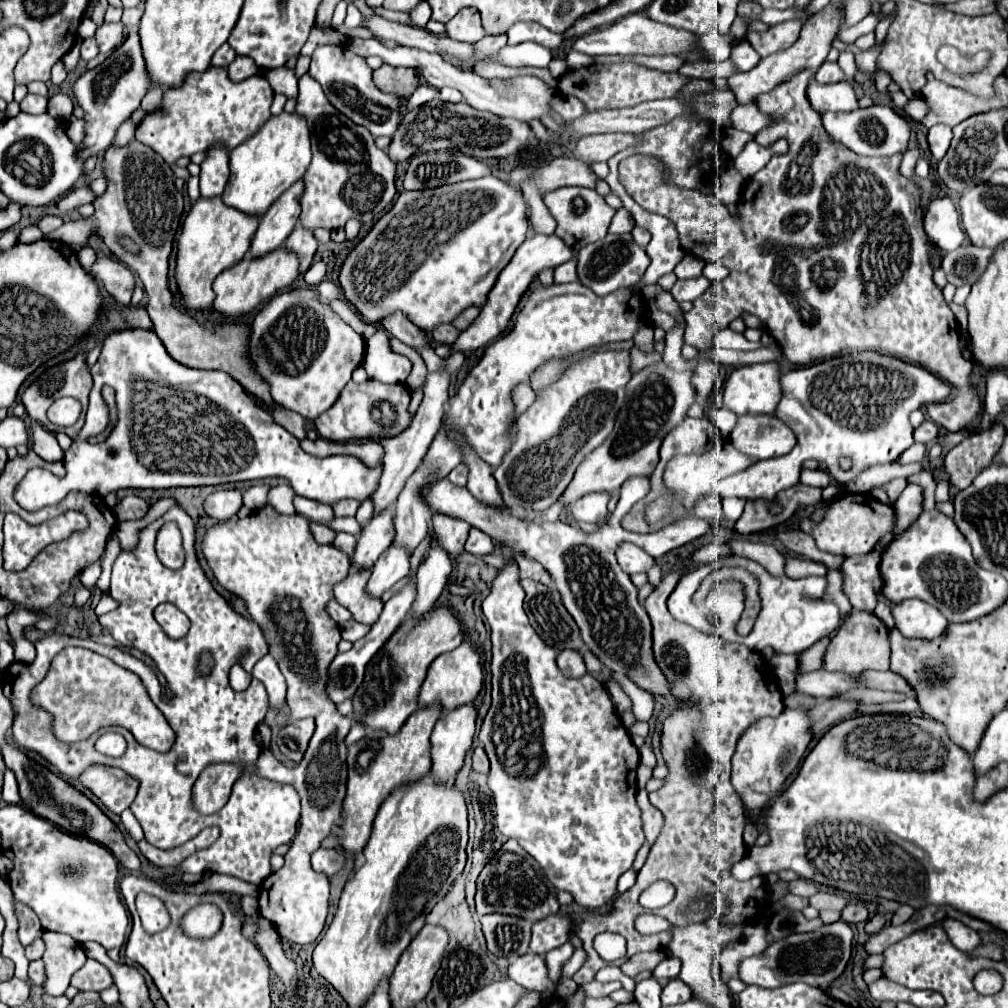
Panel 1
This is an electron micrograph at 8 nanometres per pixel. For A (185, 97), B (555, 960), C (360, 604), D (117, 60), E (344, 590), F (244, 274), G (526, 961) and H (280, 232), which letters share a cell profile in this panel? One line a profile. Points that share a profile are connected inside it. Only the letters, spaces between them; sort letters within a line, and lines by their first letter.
A
B
C E
D
F
G
H

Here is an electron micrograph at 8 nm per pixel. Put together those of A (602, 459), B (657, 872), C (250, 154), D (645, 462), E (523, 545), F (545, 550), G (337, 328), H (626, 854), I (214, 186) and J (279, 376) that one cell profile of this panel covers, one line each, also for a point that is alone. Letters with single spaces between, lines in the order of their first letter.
A D
B
C
E F
G J
H
I

